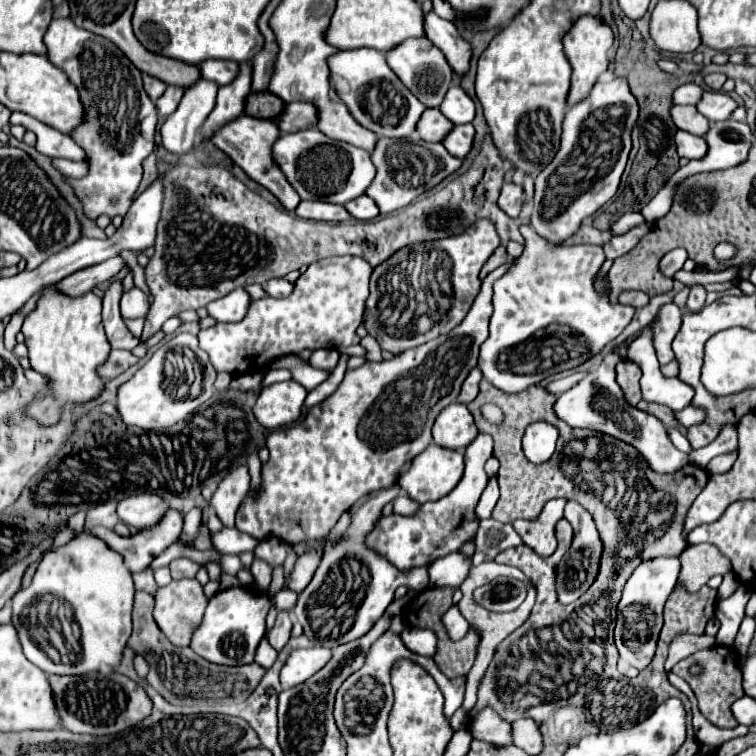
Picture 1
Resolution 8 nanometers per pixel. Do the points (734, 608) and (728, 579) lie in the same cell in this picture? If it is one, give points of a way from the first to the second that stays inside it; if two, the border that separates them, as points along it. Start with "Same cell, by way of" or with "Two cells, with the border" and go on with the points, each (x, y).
Two cells, with the border (718, 599), (729, 598), (729, 596), (732, 596), (735, 593), (735, 590), (737, 590), (737, 588), (740, 585)

